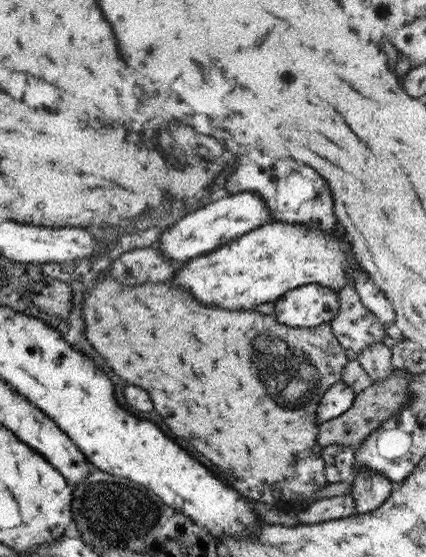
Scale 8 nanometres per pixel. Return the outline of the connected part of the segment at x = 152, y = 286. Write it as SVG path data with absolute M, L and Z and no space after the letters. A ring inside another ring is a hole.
M104 271L101 277L94 282L94 286L91 288L90 285L83 286L82 290L76 295L76 302L77 304L80 303L80 313L84 317L84 333L86 333L88 343L104 357L108 367L120 379L124 379L130 385L142 387L150 395L150 399L154 403L154 409L162 415L162 423L166 423L168 429L172 425L182 427L180 433L176 433L176 437L186 439L202 457L206 457L216 467L230 469L232 477L244 479L244 477L250 475L250 477L256 477L258 481L262 481L262 479L264 481L278 481L278 479L282 479L286 475L292 475L294 473L294 455L306 457L312 447L319 449L316 443L319 421L315 416L315 409L322 394L340 380L344 364L348 361L344 348L331 332L329 322L322 323L316 327L298 329L278 324L272 315L262 315L253 310L228 311L228 309L204 307L204 305L196 303L192 298L186 290L180 291L176 285L170 285L170 283L144 283L144 285L138 285L138 287L124 286L114 282L112 278L108 278ZM258 333L266 333L268 342L254 342L254 345L256 343L256 346L254 346L252 341L256 339ZM196 385L202 387L202 399L200 399L200 393L196 393Z

